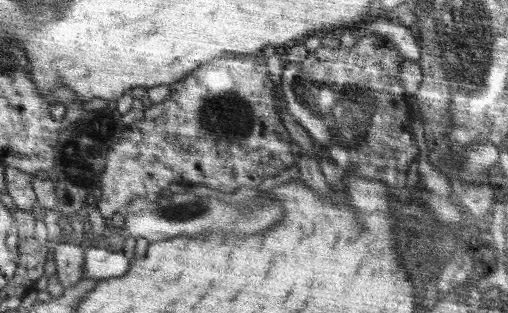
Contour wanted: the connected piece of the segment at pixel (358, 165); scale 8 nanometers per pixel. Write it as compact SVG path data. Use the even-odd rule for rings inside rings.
M367 30L351 47L342 47L340 44L340 47L332 48L320 44L302 62L285 62L281 75L286 110L305 127L317 146L328 148L332 160L340 162L338 166L356 168L358 174L384 180L392 188L402 188L406 184L408 168L418 156L412 128L414 98L396 98L406 94L399 77L405 59L396 45Z

